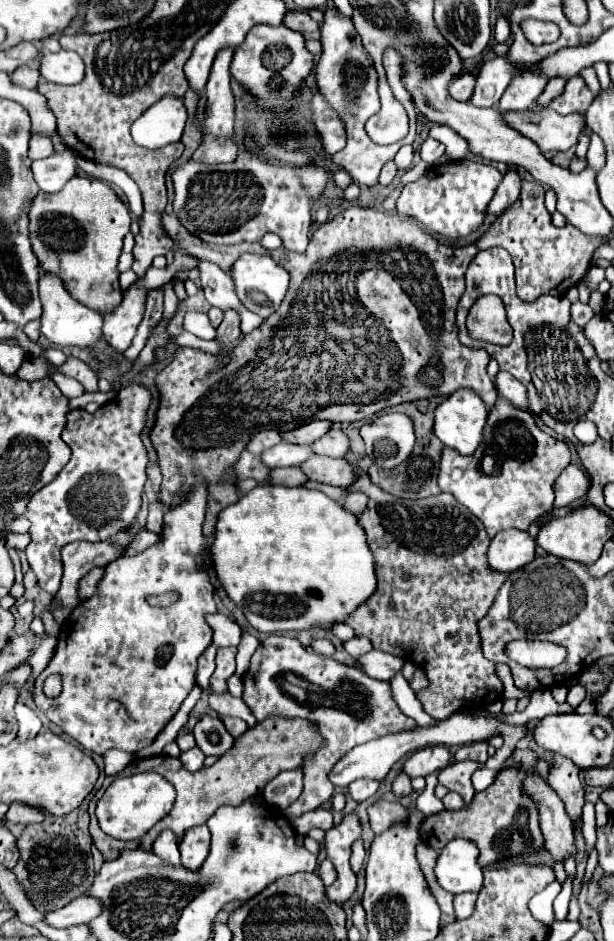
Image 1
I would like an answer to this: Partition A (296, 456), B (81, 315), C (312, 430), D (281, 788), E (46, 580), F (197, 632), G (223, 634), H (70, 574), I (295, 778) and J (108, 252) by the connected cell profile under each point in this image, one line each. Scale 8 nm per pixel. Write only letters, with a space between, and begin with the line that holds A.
A
B
C
D I
E
F
G
H
J

